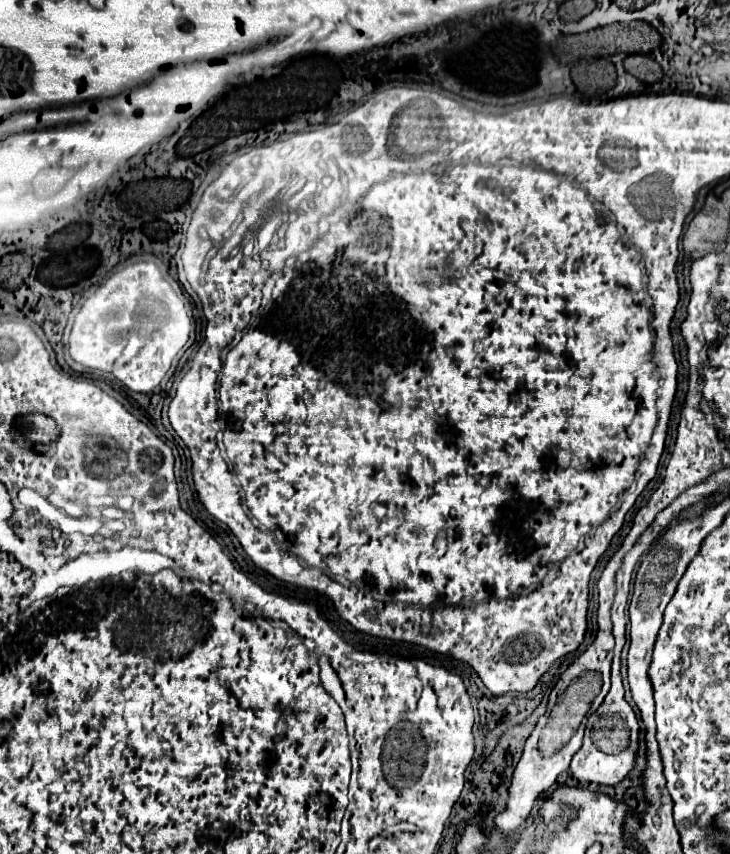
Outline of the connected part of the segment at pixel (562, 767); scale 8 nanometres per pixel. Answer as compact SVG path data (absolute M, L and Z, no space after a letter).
M536 726L536 732L532 732L532 736L526 740L522 758L520 758L516 770L514 770L514 778L512 778L512 786L510 786L510 798L508 798L508 808L502 814L496 816L496 826L502 828L502 830L514 830L514 828L518 828L530 816L530 810L532 810L536 798L546 788L550 788L556 782L558 774L562 774L562 772L568 770L572 756L582 746L582 732L576 732L576 736L572 738L572 742L568 742L568 746L562 746L562 750L558 750L556 756L550 756L550 758L542 758L538 754L538 740L540 740L540 726Z

